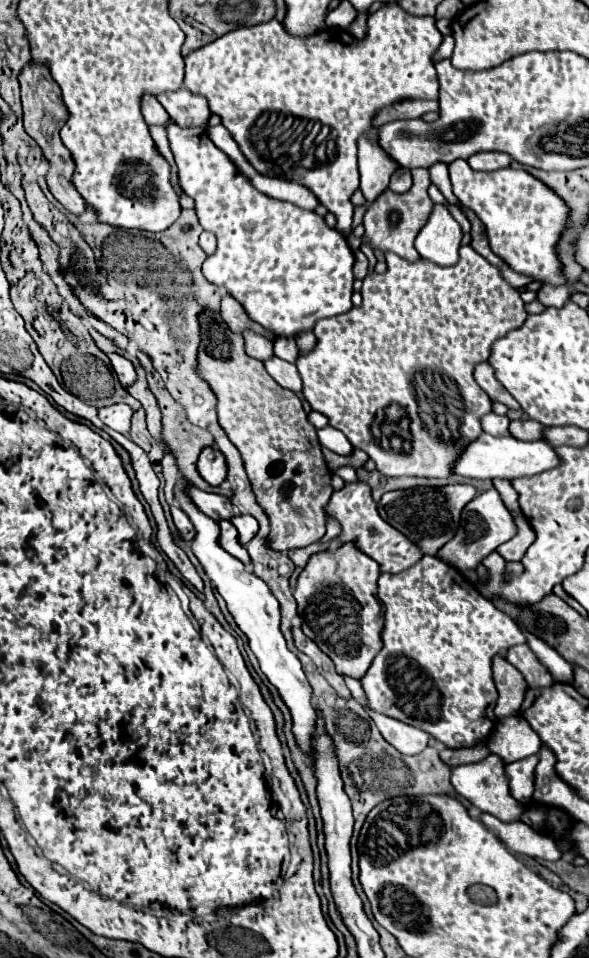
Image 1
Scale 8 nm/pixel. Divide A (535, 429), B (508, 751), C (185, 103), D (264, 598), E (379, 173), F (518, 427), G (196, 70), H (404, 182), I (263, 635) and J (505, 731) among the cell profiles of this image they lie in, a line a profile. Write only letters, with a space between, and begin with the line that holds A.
A F
B J
C
D I
E
G
H

